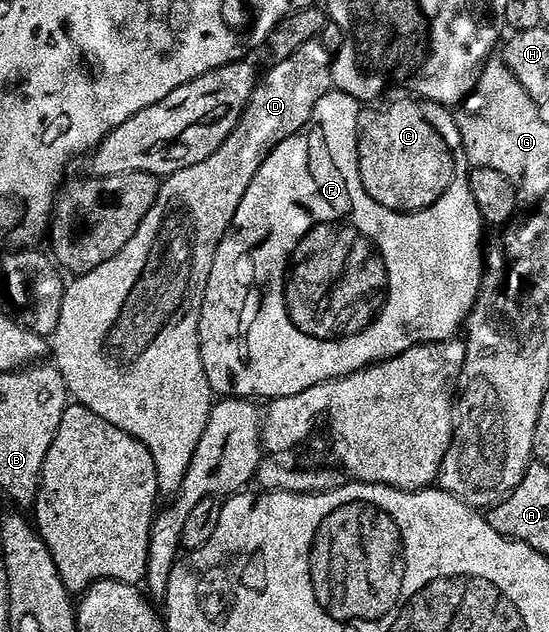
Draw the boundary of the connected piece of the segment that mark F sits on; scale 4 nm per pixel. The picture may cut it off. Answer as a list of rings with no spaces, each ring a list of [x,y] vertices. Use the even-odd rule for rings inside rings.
[[[332,88],[324,96],[320,96],[306,123],[296,132],[292,132],[292,136],[280,140],[280,144],[276,144],[276,148],[268,152],[260,168],[256,168],[256,176],[252,176],[252,184],[248,184],[248,189],[244,191],[244,197],[236,208],[236,216],[232,216],[230,227],[226,229],[216,248],[216,256],[212,256],[212,272],[208,272],[208,284],[204,288],[200,304],[200,360],[204,376],[208,376],[208,384],[215,395],[247,400],[292,396],[304,392],[304,388],[312,388],[312,384],[342,378],[346,374],[364,369],[365,366],[371,366],[373,362],[382,362],[408,348],[418,346],[421,342],[439,342],[445,338],[453,338],[463,329],[484,277],[484,223],[480,208],[476,208],[476,200],[472,200],[472,188],[468,188],[468,163],[462,147],[457,117],[452,113],[451,107],[442,106],[438,102],[422,100],[418,102],[418,106],[428,123],[432,124],[432,128],[443,137],[454,161],[454,175],[448,188],[444,189],[438,200],[423,210],[410,213],[389,210],[383,204],[378,204],[364,190],[358,167],[357,120],[360,103],[343,90]]]

